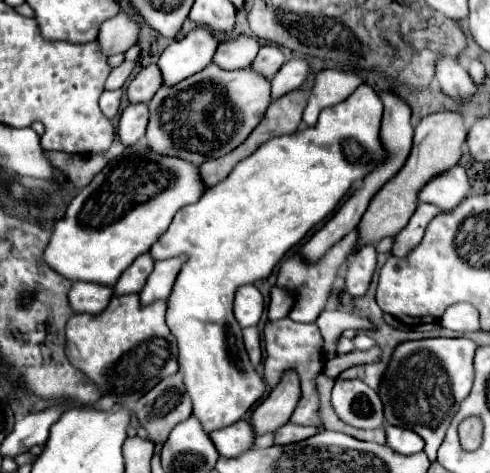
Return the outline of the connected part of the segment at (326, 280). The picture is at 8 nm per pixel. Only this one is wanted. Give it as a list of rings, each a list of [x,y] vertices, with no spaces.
[[[352,231],[350,235],[346,235],[342,241],[338,241],[338,245],[334,245],[326,255],[324,259],[320,259],[316,265],[308,265],[304,263],[304,259],[300,255],[294,255],[290,257],[288,261],[282,263],[282,269],[278,273],[278,287],[280,289],[286,289],[288,293],[294,295],[294,307],[290,311],[290,319],[292,321],[298,321],[298,323],[314,323],[318,319],[318,315],[324,311],[326,303],[328,303],[328,297],[332,293],[332,287],[336,285],[336,277],[340,273],[340,267],[344,265],[346,257],[350,255],[354,243],[356,243],[356,237],[358,233]]]

